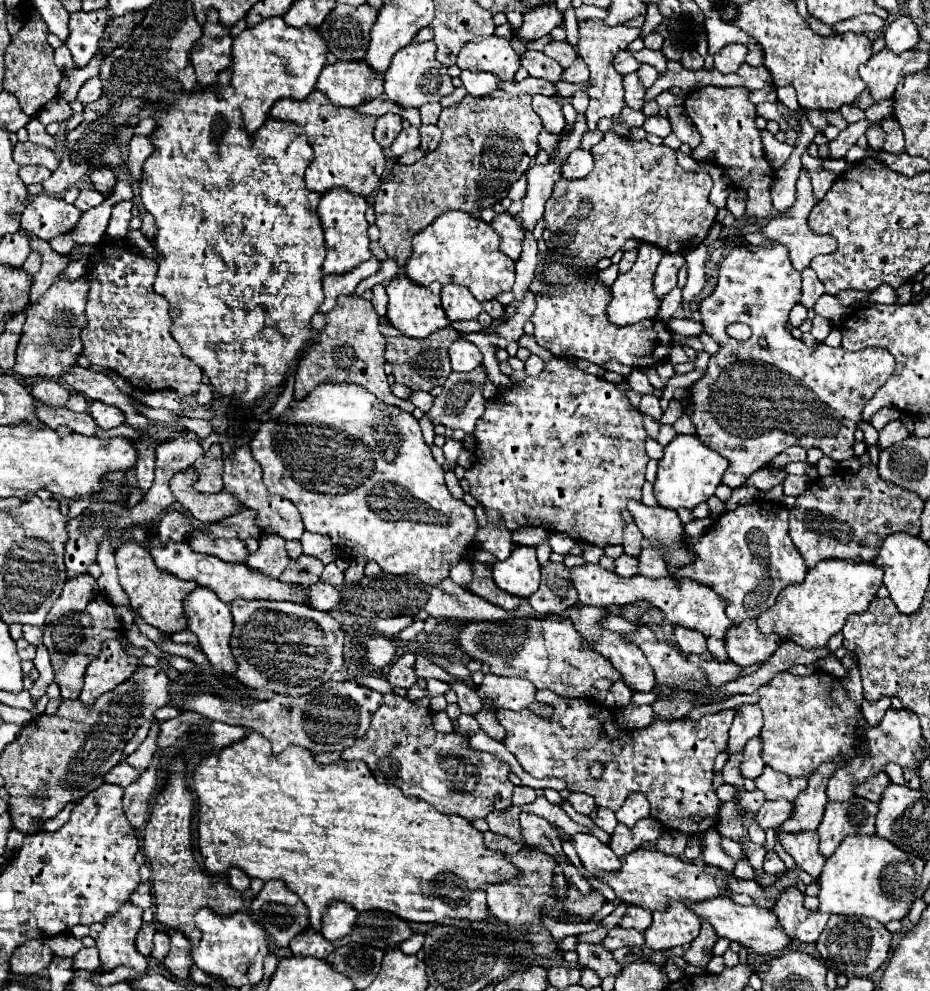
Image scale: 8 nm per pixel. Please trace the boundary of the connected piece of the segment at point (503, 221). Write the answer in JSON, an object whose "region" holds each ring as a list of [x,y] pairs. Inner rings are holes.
{"region":[[[498,214],[492,222],[492,228],[500,232],[500,250],[514,262],[518,262],[520,252],[522,252],[522,240],[524,240],[524,230],[518,226],[518,222],[510,214]]]}

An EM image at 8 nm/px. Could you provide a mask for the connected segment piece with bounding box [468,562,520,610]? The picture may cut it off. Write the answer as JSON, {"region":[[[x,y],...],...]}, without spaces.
{"region":[[[472,562],[472,582],[468,584],[468,590],[474,592],[476,596],[502,606],[506,610],[516,608],[516,604],[520,602],[518,596],[508,596],[508,592],[500,592],[500,588],[496,588],[496,584],[492,577],[492,570],[490,564],[482,564],[482,562]]]}

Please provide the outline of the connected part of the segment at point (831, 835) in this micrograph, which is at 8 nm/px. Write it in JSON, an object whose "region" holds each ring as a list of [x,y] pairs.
{"region":[[[852,796],[846,802],[828,802],[824,818],[818,826],[820,854],[832,856],[840,842],[850,834],[874,834],[878,804]]]}

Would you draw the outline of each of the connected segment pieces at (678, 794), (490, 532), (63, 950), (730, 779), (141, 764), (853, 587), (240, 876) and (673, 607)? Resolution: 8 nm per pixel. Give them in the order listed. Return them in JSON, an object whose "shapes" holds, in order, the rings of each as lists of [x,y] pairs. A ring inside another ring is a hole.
{"shapes":[[[[540,690],[536,700],[554,708],[552,718],[542,718],[528,708],[522,712],[496,712],[498,722],[506,728],[504,746],[528,774],[534,778],[562,778],[570,784],[570,790],[586,792],[596,800],[596,806],[614,812],[628,794],[640,792],[648,798],[654,820],[660,820],[668,830],[680,830],[688,836],[704,834],[716,824],[722,802],[712,788],[714,760],[726,750],[734,710],[706,714],[698,722],[688,718],[654,720],[642,730],[624,730],[614,722],[614,712],[596,702],[566,700],[548,690]],[[594,762],[604,766],[600,780],[588,774]]],[[[476,508],[476,524],[478,524],[478,532],[474,536],[474,542],[480,544],[480,550],[486,550],[490,554],[496,556],[498,562],[506,560],[508,554],[512,552],[512,540],[510,540],[510,532],[504,532],[504,524],[500,524],[500,528],[492,528],[492,524],[488,524],[488,518],[484,518],[484,508]]],[[[58,934],[48,938],[48,946],[56,956],[74,956],[82,948],[82,942],[70,934]]],[[[732,754],[730,760],[726,762],[724,770],[722,770],[722,776],[724,776],[724,782],[732,784],[732,786],[744,786],[744,778],[740,774],[740,762],[742,762],[742,754]]],[[[156,722],[156,724],[152,726],[148,738],[138,746],[138,750],[136,750],[134,754],[128,756],[128,764],[132,764],[138,772],[144,772],[144,770],[150,766],[152,756],[158,752],[158,748],[156,748],[156,730],[158,730],[158,726],[160,726],[160,724]]],[[[836,558],[824,560],[824,562],[816,564],[816,568],[808,570],[806,580],[802,584],[792,584],[784,592],[780,592],[780,596],[776,598],[776,604],[758,618],[758,628],[762,632],[776,632],[782,638],[792,638],[798,646],[808,648],[808,650],[822,648],[822,646],[826,646],[830,636],[834,636],[836,632],[842,630],[842,626],[850,614],[860,614],[868,608],[868,604],[876,598],[876,592],[880,586],[882,586],[882,572],[872,562],[864,564],[864,562],[836,560]]],[[[238,868],[232,870],[232,872],[228,872],[228,876],[230,876],[232,888],[236,888],[236,890],[240,890],[240,892],[244,892],[244,890],[250,886],[250,878],[246,876],[246,872],[240,872]]],[[[586,564],[580,568],[572,568],[572,584],[578,590],[580,602],[588,606],[626,606],[634,602],[650,602],[658,610],[664,612],[664,616],[676,624],[690,630],[698,630],[706,636],[708,652],[716,660],[728,660],[726,648],[724,648],[724,632],[732,626],[732,622],[726,616],[726,600],[718,592],[714,592],[710,586],[700,584],[696,580],[672,580],[672,576],[666,578],[644,578],[640,574],[632,578],[622,578],[614,572],[604,570],[600,564]]]]}

